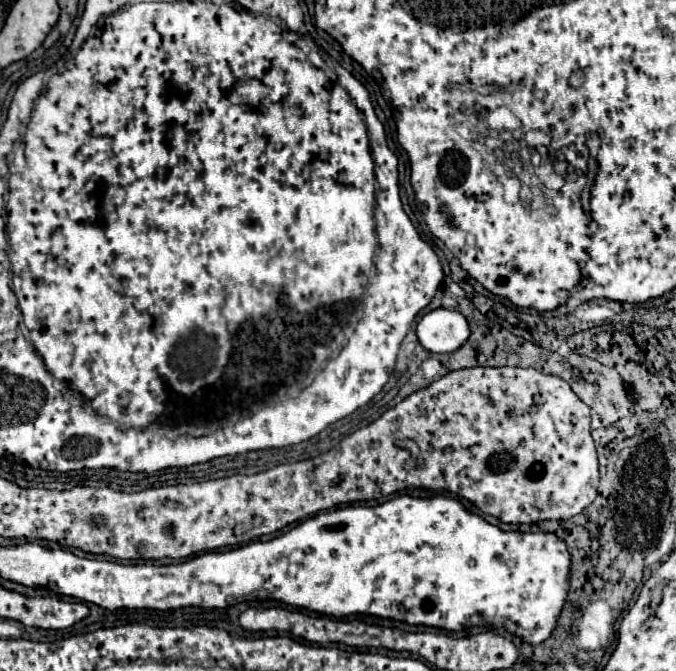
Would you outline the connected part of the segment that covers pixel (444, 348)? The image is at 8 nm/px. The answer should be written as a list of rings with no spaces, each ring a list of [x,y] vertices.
[[[436,308],[424,314],[418,322],[418,340],[430,352],[454,352],[468,340],[468,336],[468,322],[456,310]]]

